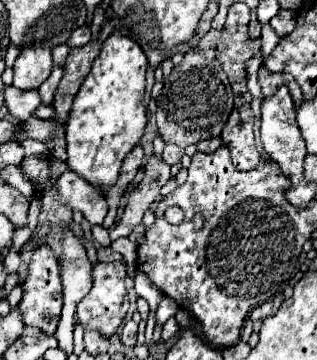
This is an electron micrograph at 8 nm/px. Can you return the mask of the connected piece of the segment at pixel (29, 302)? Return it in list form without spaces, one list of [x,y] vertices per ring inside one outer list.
[[[41,246],[33,254],[33,260],[29,264],[29,274],[27,274],[25,282],[23,282],[23,298],[19,302],[23,322],[27,326],[39,328],[47,336],[53,336],[55,330],[57,330],[57,322],[59,322],[59,314],[61,314],[61,304],[63,304],[63,296],[61,296],[59,262],[57,262],[57,258],[55,258],[55,254],[53,254],[53,250],[49,246]]]

